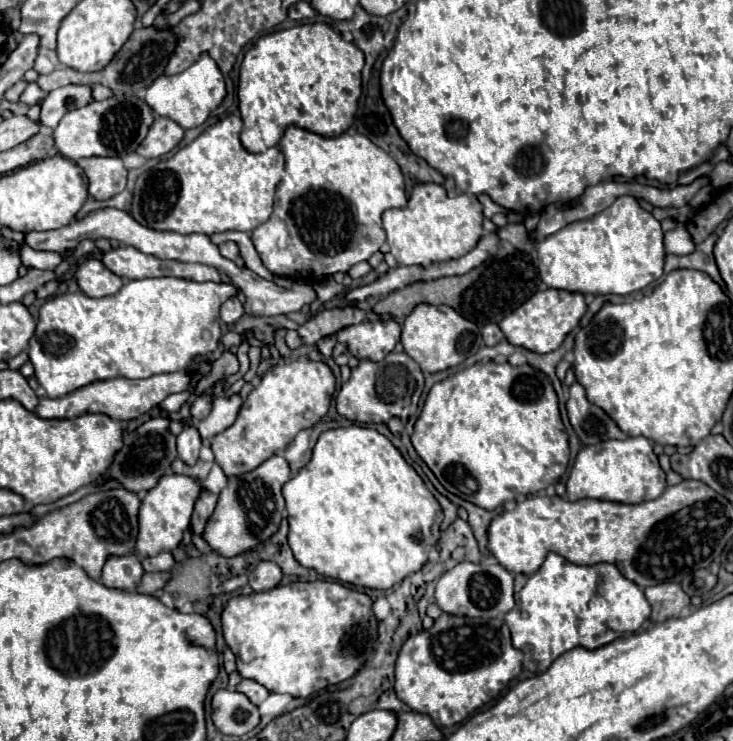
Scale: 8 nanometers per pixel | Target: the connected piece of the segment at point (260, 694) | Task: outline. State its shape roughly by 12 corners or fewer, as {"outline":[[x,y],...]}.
{"outline":[[241,680],[237,692],[257,706],[269,696],[255,680]]}

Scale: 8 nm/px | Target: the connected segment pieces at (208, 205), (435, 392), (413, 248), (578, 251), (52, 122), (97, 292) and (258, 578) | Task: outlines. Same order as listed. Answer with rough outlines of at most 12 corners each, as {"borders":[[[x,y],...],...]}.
{"borders":[[[229,114],[141,174],[131,216],[179,234],[251,232],[285,160]],[[537,368],[437,382],[411,436],[451,494],[495,510],[555,484],[569,440]],[[417,184],[383,212],[389,266],[429,266],[483,236],[475,196]],[[633,196],[537,244],[549,288],[631,294],[663,274]],[[63,86],[41,102],[39,124],[55,128],[65,112],[91,102],[89,86]],[[89,258],[75,280],[89,298],[115,294],[123,286],[103,262]],[[259,562],[249,574],[255,592],[279,586],[283,572],[275,562]]]}

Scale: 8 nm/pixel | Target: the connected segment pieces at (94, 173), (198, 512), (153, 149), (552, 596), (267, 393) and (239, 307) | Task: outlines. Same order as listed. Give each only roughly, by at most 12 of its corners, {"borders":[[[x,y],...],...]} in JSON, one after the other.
{"borders":[[[81,158],[95,200],[123,192],[127,168],[121,158]],[[203,490],[197,498],[191,530],[203,536],[217,506],[217,494]],[[157,116],[147,140],[137,148],[145,158],[171,152],[185,130]],[[551,552],[505,616],[523,666],[545,672],[649,620],[611,564]],[[325,362],[275,364],[211,440],[225,476],[287,448],[329,410]],[[229,298],[221,306],[221,320],[229,326],[239,322],[243,304]]]}

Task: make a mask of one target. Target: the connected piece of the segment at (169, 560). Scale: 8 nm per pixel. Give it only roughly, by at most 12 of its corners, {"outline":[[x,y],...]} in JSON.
{"outline":[[169,552],[141,558],[145,572],[165,572],[175,566]]}

